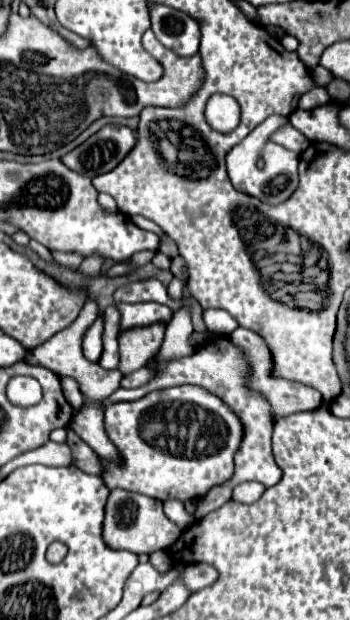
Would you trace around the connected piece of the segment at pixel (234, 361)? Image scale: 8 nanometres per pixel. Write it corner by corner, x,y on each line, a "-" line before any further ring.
220,336
220,340
208,344
208,348
198,348
188,358
180,358
176,362
168,362
168,364
158,366
158,374
156,374
156,378
150,384
136,389
120,387
102,403
102,409
105,410
112,403
138,400
144,394
148,394
150,390
162,390
162,388
172,388
172,386
180,386
180,384
196,384
196,386
202,386
202,388
210,390
212,394
220,396
226,404
230,404
232,410
236,410
240,414
240,418
244,422
244,440
242,440
242,444
240,444
240,448
238,448
238,452
234,456
234,464
236,464
234,474
232,474
230,480
210,488
208,494
198,500
196,512
194,512
196,520
204,518
208,512
212,512
212,510
220,508
222,504
226,504
232,498
232,490
238,484
242,484
246,480
258,480
264,486
274,486
280,480
280,476
282,476
282,472
276,466
274,456
272,456
270,406
268,406
268,402
262,396
258,396
256,392
252,392
246,386
246,376
248,376
248,364
244,360
244,354
240,350
236,350
236,346
232,346
228,338

